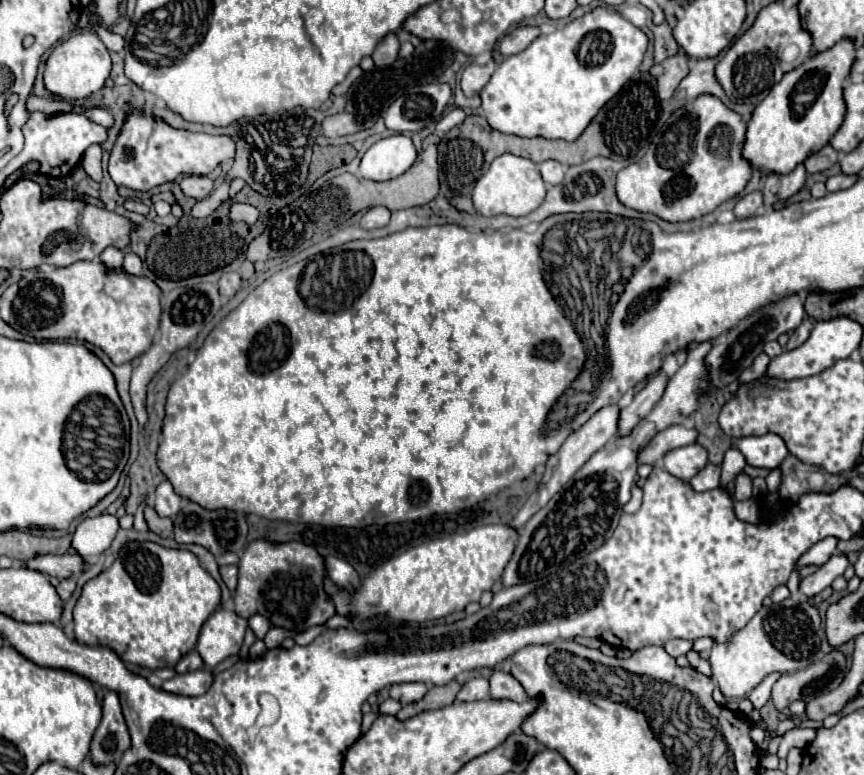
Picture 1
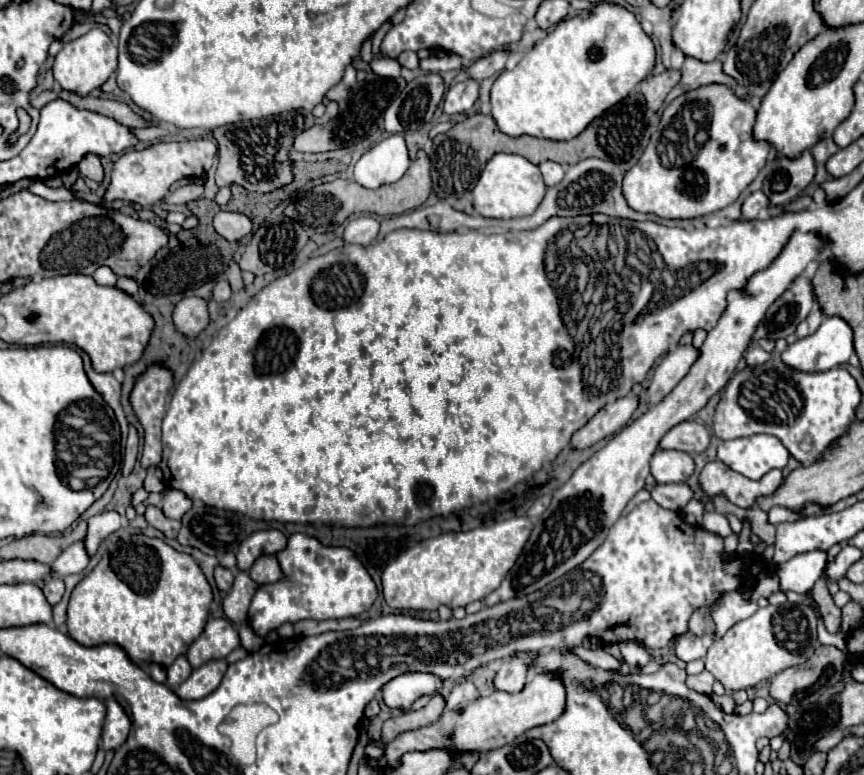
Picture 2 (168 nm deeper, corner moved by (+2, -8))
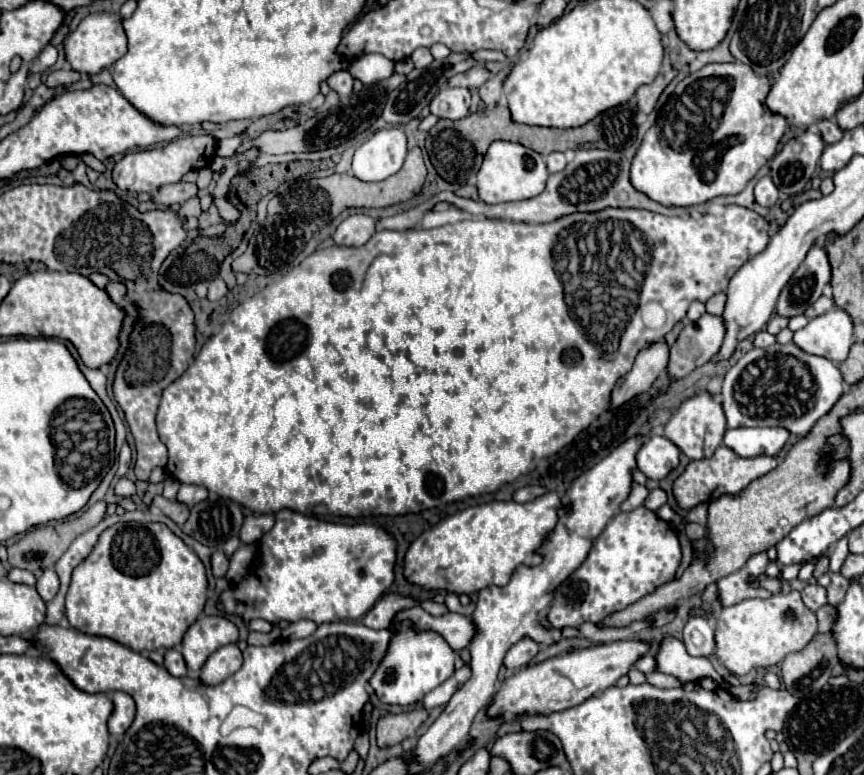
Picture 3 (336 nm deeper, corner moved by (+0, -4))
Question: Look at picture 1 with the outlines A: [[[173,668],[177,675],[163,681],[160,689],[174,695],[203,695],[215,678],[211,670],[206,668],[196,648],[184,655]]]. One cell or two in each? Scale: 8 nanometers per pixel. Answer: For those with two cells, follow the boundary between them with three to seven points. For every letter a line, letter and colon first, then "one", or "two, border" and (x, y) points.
A: two, border (205, 668), (191, 670), (177, 674)

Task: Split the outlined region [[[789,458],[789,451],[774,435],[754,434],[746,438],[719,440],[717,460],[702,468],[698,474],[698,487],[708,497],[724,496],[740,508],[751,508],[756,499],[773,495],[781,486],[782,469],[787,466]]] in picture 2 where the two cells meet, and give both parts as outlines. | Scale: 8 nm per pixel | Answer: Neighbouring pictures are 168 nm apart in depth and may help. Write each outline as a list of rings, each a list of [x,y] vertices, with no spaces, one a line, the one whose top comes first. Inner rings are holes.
[[[754,434],[746,438],[719,440],[717,460],[738,474],[758,480],[771,469],[783,469],[790,453],[774,435]]]
[[[720,460],[706,463],[698,474],[699,488],[708,497],[724,496],[727,501],[743,508],[751,508],[756,499],[773,495],[781,486],[782,470],[771,469],[758,480],[738,474]]]

